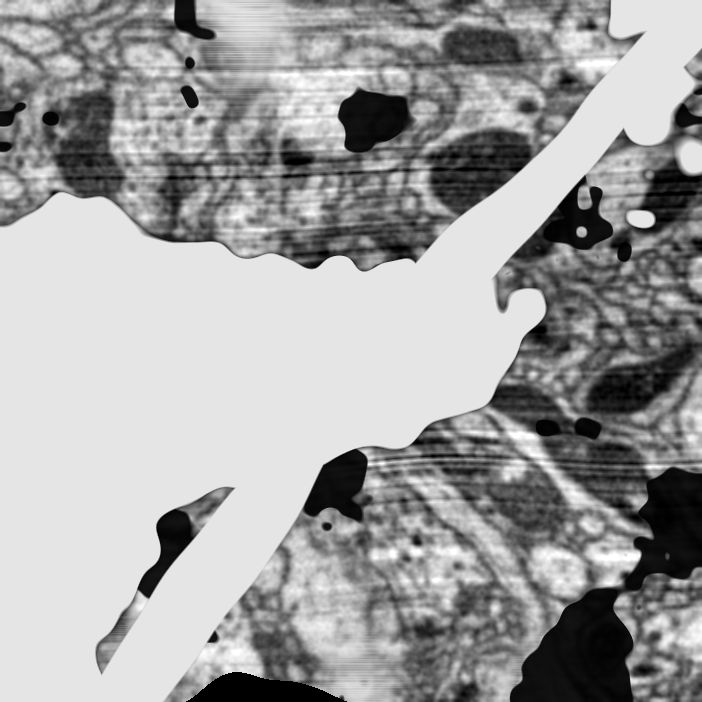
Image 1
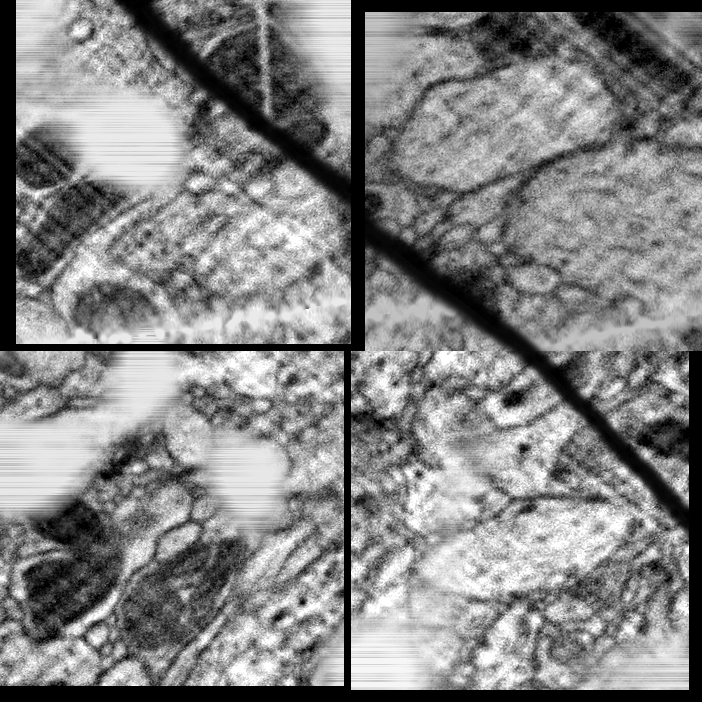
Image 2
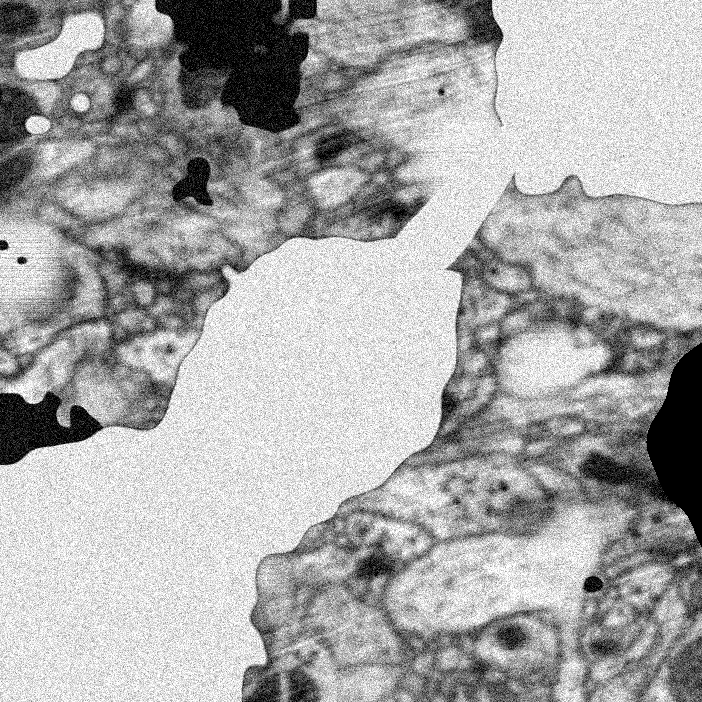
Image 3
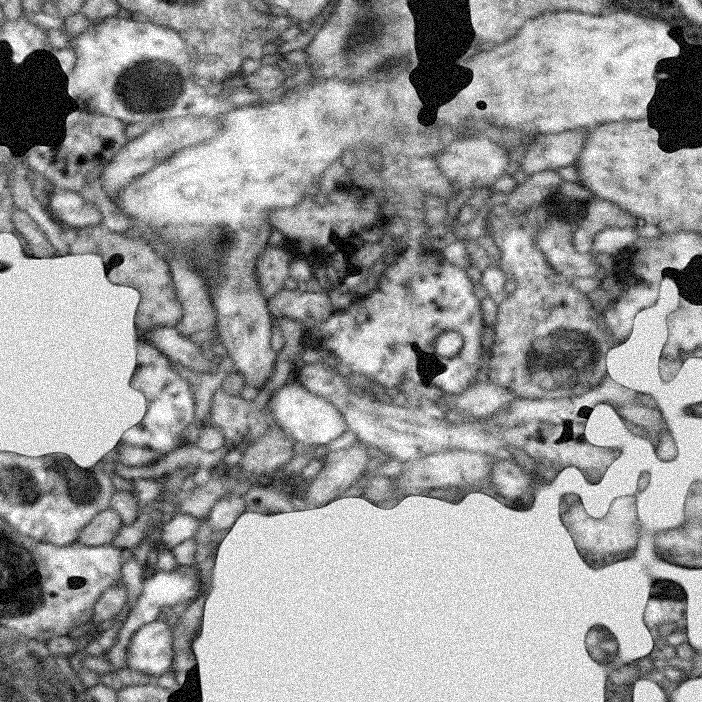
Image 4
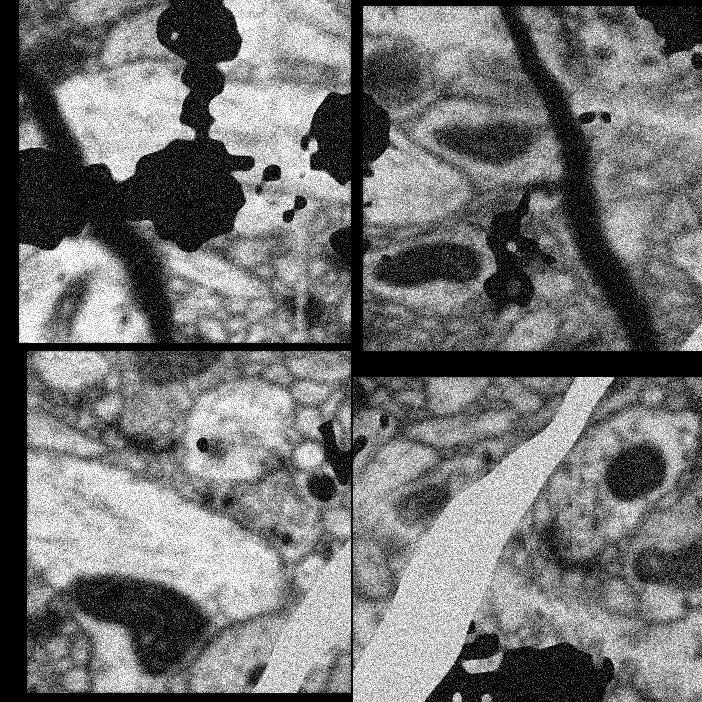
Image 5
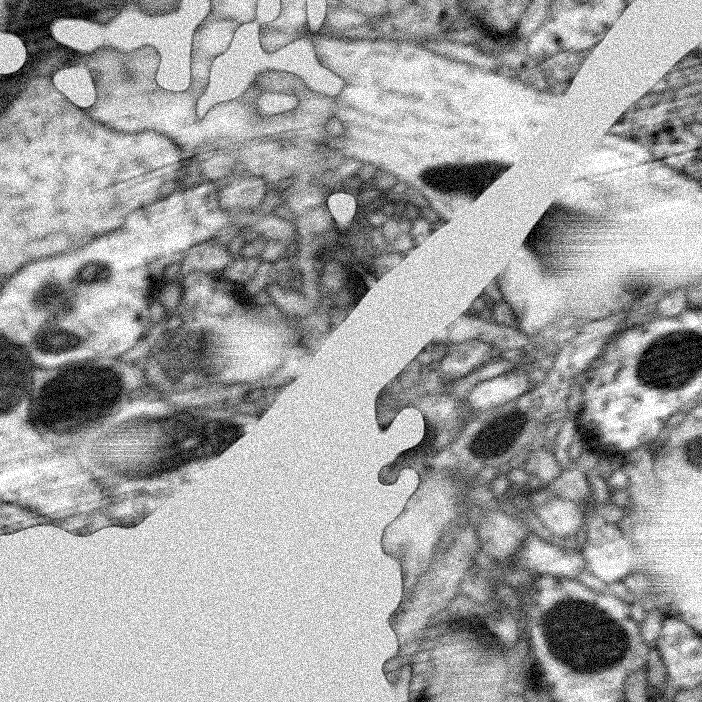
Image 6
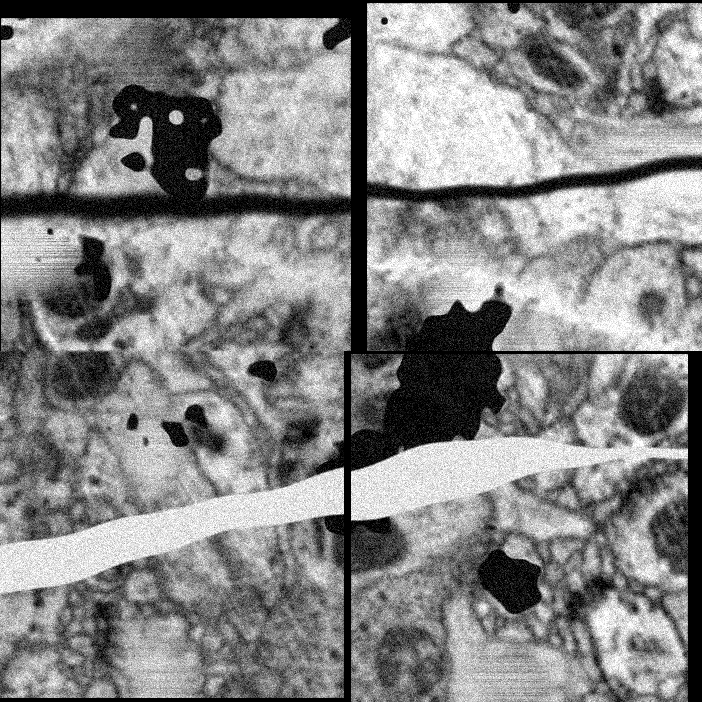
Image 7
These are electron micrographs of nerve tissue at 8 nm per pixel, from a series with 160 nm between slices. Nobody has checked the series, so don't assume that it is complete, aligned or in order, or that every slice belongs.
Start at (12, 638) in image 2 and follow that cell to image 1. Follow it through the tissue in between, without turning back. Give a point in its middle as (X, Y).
(617, 561)

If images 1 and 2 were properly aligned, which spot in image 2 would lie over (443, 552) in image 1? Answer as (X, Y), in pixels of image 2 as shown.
(241, 652)

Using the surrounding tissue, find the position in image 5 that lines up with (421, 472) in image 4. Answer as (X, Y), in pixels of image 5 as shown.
(599, 174)

